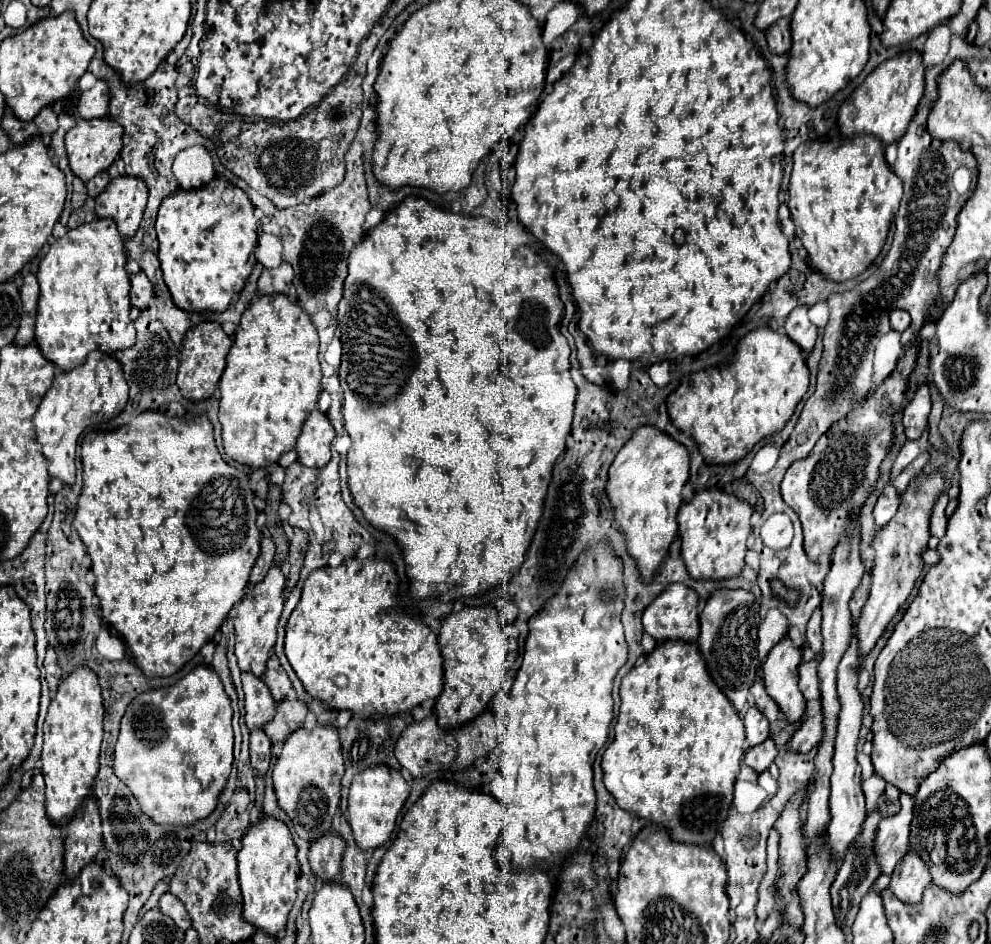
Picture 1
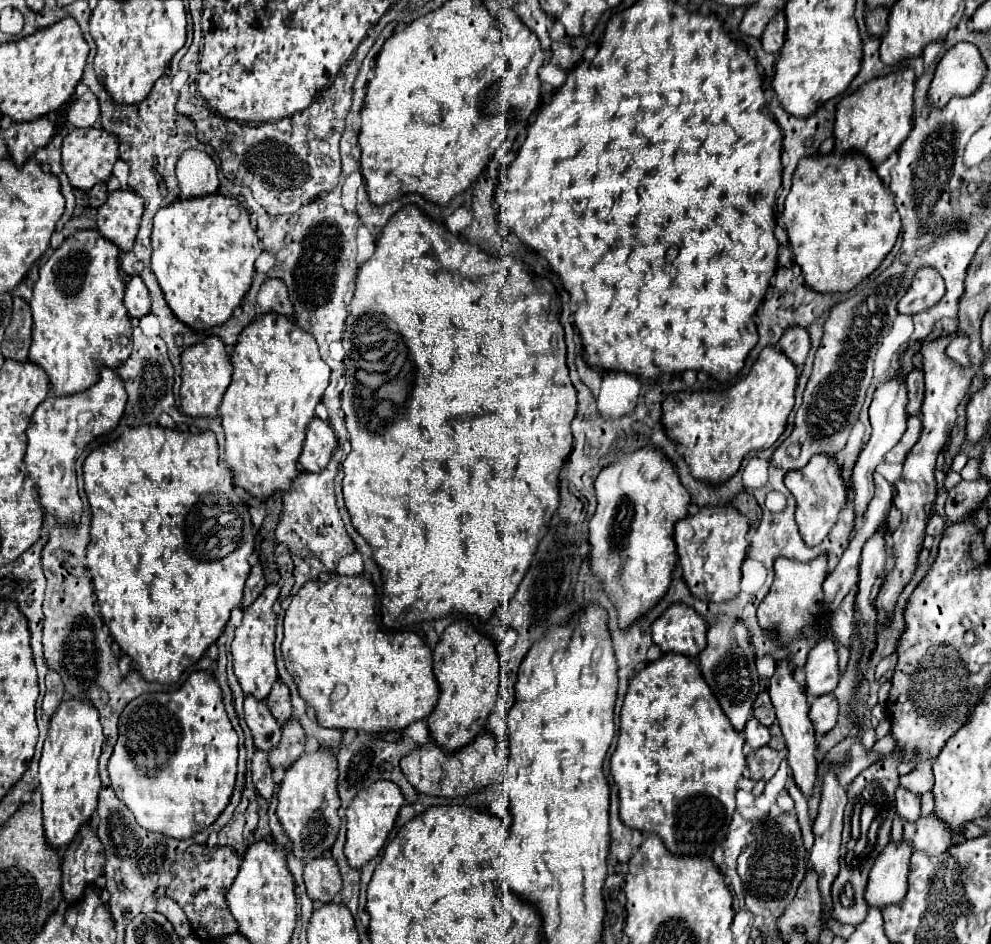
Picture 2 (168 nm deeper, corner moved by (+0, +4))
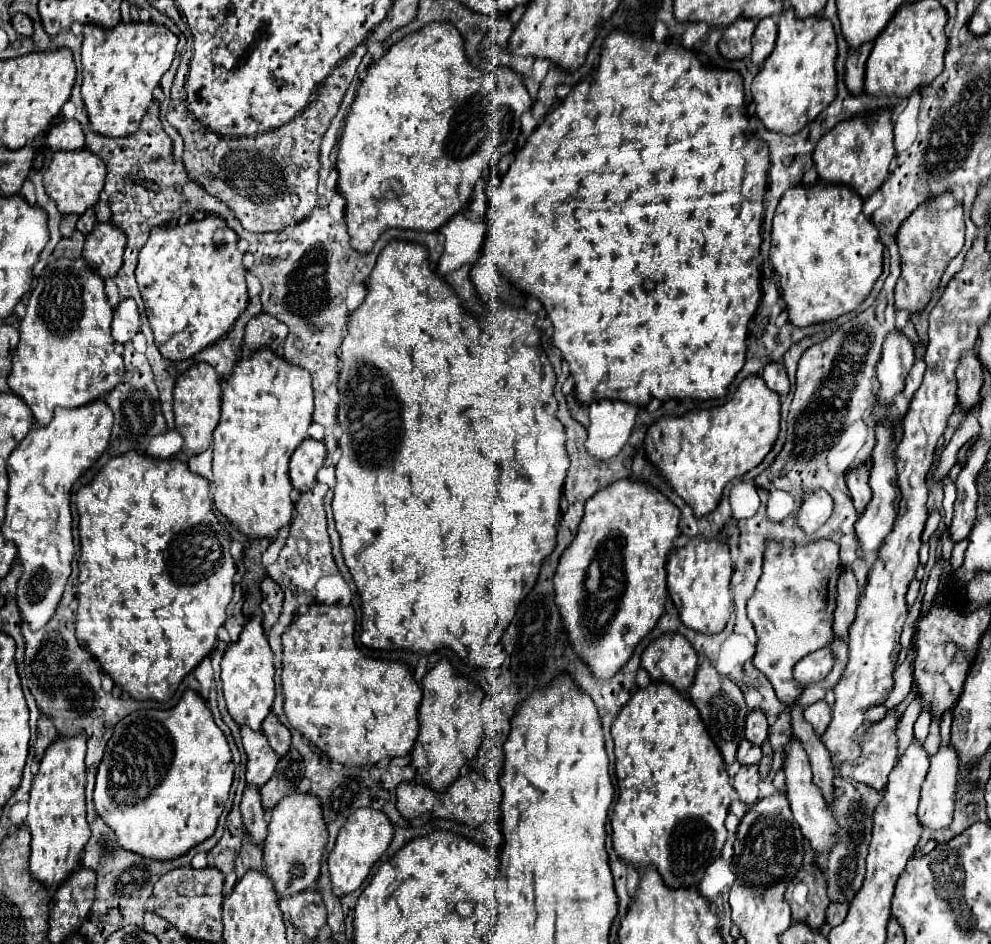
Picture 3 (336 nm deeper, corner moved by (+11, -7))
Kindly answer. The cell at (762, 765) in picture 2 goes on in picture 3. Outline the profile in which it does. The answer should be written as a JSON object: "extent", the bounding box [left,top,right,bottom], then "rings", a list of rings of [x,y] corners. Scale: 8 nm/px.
{"extent":[732,765,760,803],"rings":[[[742,765],[740,771],[734,775],[732,785],[738,791],[740,801],[744,803],[752,803],[760,797],[760,775],[758,775],[758,765]]]}

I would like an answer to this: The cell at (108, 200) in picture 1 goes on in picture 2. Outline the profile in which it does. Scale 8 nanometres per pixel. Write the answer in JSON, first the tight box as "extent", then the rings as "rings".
{"extent":[97,188,143,252],"rings":[[[125,188],[111,192],[107,202],[97,210],[97,230],[119,250],[127,252],[135,244],[141,214],[143,202],[133,194],[133,190]]]}

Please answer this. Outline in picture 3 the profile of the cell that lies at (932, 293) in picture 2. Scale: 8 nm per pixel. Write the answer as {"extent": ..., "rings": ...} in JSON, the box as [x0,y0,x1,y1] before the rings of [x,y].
{"extent":[896,193,964,313],"rings":[[[942,193],[922,207],[918,207],[898,231],[898,249],[902,255],[902,275],[896,283],[896,309],[908,313],[918,313],[926,307],[932,293],[938,287],[938,281],[952,257],[956,257],[964,247],[964,221],[962,221],[962,203],[954,195]]]}

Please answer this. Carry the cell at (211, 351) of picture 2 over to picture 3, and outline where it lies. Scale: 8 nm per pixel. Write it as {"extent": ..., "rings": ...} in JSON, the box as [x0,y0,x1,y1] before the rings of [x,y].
{"extent":[174,363,222,455],"rings":[[[196,363],[182,377],[178,377],[174,385],[174,419],[176,429],[184,439],[184,451],[188,455],[202,453],[210,447],[212,433],[218,425],[220,417],[220,391],[222,391],[222,377],[212,369],[212,365]]]}

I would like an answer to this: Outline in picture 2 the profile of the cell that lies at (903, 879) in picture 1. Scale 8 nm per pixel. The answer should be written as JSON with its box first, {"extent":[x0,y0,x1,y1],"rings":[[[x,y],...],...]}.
{"extent":[903,812,951,856],"rings":[[[933,812],[909,826],[903,826],[903,838],[909,838],[915,850],[923,850],[929,856],[945,852],[951,844],[951,830],[945,820],[937,818]]]}

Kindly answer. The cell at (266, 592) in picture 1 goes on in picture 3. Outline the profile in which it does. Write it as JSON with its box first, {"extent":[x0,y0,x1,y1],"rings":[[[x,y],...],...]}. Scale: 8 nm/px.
{"extent":[222,617,274,731],"rings":[[[250,617],[236,643],[228,643],[222,655],[222,689],[226,709],[238,725],[248,725],[260,731],[264,717],[270,713],[274,701],[274,665],[268,639],[262,629],[262,617]]]}

